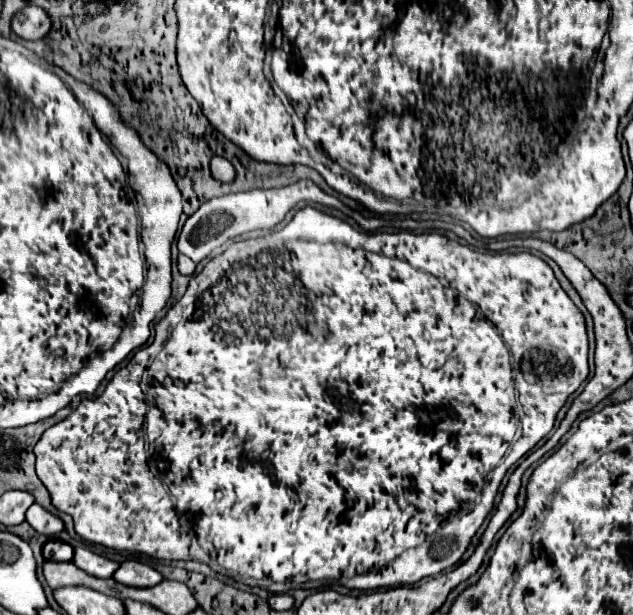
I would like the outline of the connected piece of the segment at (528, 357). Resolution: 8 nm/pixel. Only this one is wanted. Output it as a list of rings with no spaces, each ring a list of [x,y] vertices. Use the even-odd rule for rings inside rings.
[[[306,206],[306,208],[298,210],[294,214],[294,218],[282,230],[230,244],[220,256],[212,258],[200,274],[192,276],[186,294],[166,312],[166,316],[154,326],[154,330],[156,330],[154,342],[148,344],[146,348],[140,348],[140,352],[134,354],[136,360],[130,360],[124,368],[120,368],[100,396],[96,396],[92,400],[82,400],[82,404],[68,418],[64,418],[64,422],[54,424],[52,428],[48,428],[42,434],[42,438],[34,446],[36,474],[42,480],[42,484],[48,488],[48,492],[52,496],[52,506],[56,510],[72,516],[74,530],[82,538],[86,538],[94,544],[102,544],[106,548],[114,548],[114,550],[148,554],[148,556],[158,558],[158,560],[188,560],[188,558],[198,560],[202,564],[208,564],[212,570],[216,570],[224,576],[238,578],[240,582],[244,582],[248,586],[266,588],[270,592],[272,592],[272,586],[270,586],[272,582],[274,584],[286,584],[286,582],[304,584],[304,582],[324,582],[324,580],[346,582],[346,587],[350,589],[377,590],[393,585],[416,584],[424,578],[432,578],[432,576],[440,574],[442,570],[452,568],[456,562],[460,562],[460,558],[468,550],[472,538],[476,536],[478,528],[482,526],[486,516],[492,512],[494,498],[498,494],[498,488],[500,488],[500,482],[502,482],[504,474],[512,468],[512,464],[516,464],[526,452],[530,452],[554,428],[556,414],[560,412],[560,408],[564,406],[568,396],[574,394],[578,390],[578,386],[588,378],[586,318],[574,306],[574,302],[568,298],[568,294],[562,290],[562,286],[556,280],[552,268],[542,258],[538,258],[538,256],[525,250],[512,254],[508,251],[493,252],[480,249],[460,244],[456,240],[450,240],[450,238],[446,238],[438,232],[426,232],[426,234],[378,232],[378,234],[368,234],[368,232],[362,232],[362,230],[350,226],[342,218],[330,216],[330,214],[326,214],[326,212],[322,212],[314,206]],[[132,364],[136,364],[136,392],[132,392]],[[498,464],[500,464],[500,478],[494,476],[494,472],[498,470]],[[406,552],[410,552],[410,554],[414,552],[414,558],[400,558]]]

